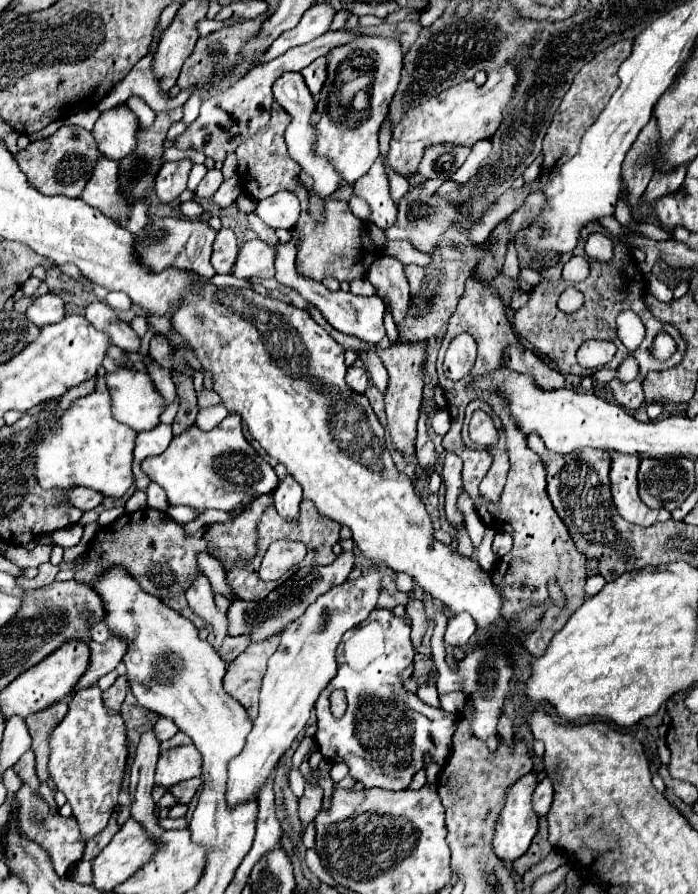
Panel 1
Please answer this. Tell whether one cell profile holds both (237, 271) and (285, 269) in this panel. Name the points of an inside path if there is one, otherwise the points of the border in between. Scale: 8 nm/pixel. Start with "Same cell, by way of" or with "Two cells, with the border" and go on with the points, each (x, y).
Two cells, with the border (256, 237), (265, 241), (268, 245), (272, 245), (276, 250), (274, 278)

